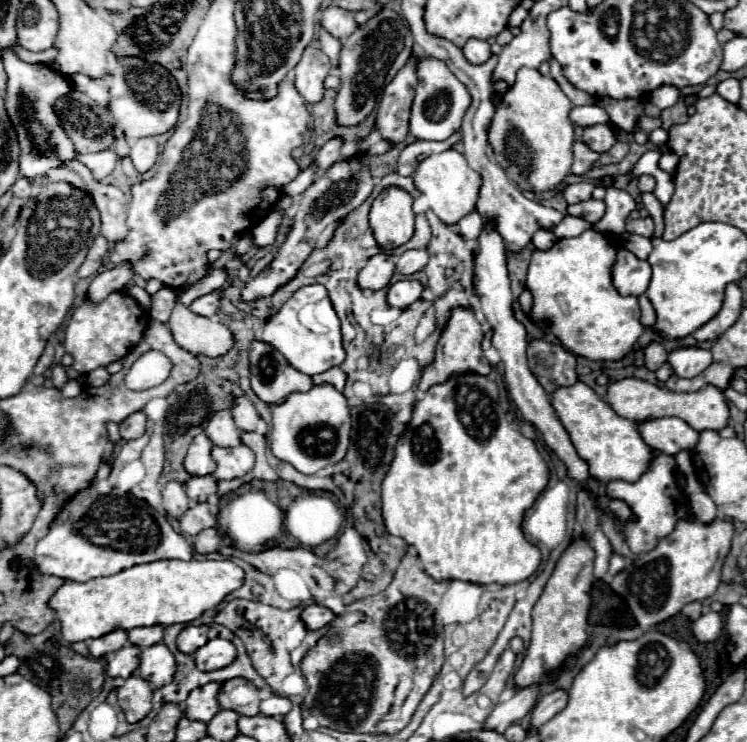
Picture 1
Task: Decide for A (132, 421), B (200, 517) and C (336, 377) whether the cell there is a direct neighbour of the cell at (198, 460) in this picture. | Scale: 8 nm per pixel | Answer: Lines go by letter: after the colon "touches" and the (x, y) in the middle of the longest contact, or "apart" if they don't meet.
A: apart
B: apart
C: apart

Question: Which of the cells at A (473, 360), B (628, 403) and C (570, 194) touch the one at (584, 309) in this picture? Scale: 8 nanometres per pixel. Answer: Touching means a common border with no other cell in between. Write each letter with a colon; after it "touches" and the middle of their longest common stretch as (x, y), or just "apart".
A: apart
B: apart
C: apart

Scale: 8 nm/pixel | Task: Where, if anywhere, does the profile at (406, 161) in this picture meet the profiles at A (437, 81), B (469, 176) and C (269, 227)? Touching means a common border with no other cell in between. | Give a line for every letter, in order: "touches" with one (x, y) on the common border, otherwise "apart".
A: touches (438, 140)
B: touches (428, 155)
C: apart

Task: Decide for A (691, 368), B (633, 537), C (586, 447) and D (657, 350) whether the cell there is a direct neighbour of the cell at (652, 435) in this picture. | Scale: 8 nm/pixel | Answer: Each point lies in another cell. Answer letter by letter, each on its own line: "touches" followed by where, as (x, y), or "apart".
A: apart
B: touches (664, 451)
C: touches (642, 438)
D: apart

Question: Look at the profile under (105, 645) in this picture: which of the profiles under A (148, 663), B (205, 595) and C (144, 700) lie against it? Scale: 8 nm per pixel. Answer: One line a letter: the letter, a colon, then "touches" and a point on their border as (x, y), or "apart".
A: apart
B: touches (107, 633)
C: apart

